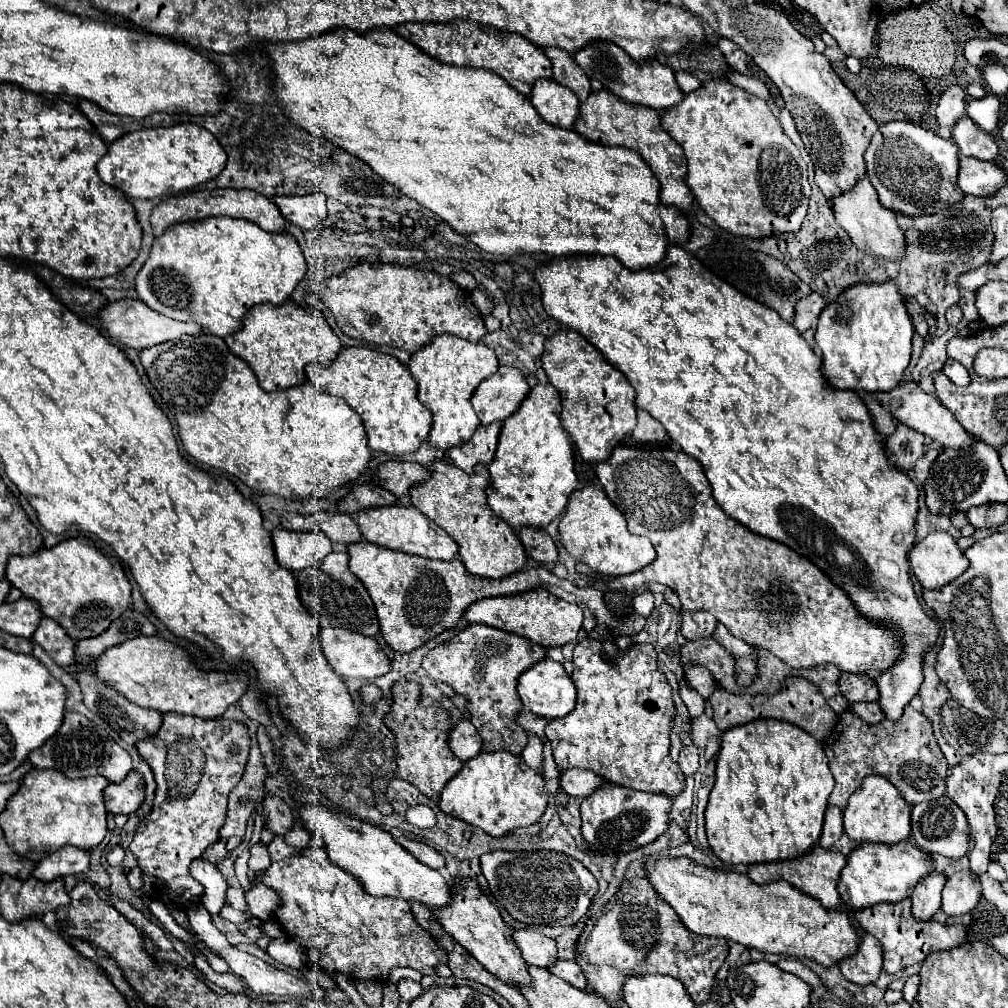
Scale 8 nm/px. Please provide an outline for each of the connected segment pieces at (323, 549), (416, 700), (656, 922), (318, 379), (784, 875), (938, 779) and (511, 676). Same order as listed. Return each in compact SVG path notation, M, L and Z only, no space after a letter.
M276 529L272 533L272 541L278 563L290 571L312 567L332 553L332 543L324 531Z
M408 679L396 681L392 685L392 709L386 715L384 723L396 735L398 777L410 781L426 797L436 801L440 791L444 789L444 785L460 771L462 761L452 753L452 749L448 745L448 735L454 729L450 715L442 707L436 707L436 705L422 707L420 691L422 691L420 683L414 683Z
M646 877L624 879L618 893L598 913L594 913L580 933L576 961L590 987L600 991L612 1007L622 999L622 983L630 975L662 973L682 981L694 1003L706 1003L714 987L714 975L728 955L726 939L710 939L682 927L676 911L660 899Z
M348 347L338 353L338 357L328 365L320 367L320 363L308 363L308 379L320 387L322 391L342 397L362 419L368 447L372 451L382 451L388 455L408 455L420 447L420 443L426 441L432 425L432 413L418 401L416 397L416 381L410 375L408 367L402 365L394 355L386 355L380 351L372 351L368 347Z
M814 845L806 855L802 855L802 859L790 859L786 863L760 863L754 867L748 867L748 877L756 883L770 883L770 881L786 879L796 889L818 899L826 909L836 909L836 907L840 907L840 897L836 891L836 879L838 879L840 871L844 869L844 865L846 865L846 857L842 853Z
M910 705L904 707L904 713L898 721L882 719L882 723L876 723L874 727L862 723L862 719L858 719L858 715L848 709L838 715L838 723L826 740L826 745L836 753L836 759L830 763L836 787L828 799L828 805L844 809L848 797L858 789L866 775L886 777L910 805L916 805L920 801L932 801L946 793L946 757L936 743L930 719L926 719Z
M476 623L458 631L450 641L438 643L432 651L428 651L422 657L422 667L434 681L444 681L456 693L468 697L468 719L484 739L482 751L506 749L520 755L528 741L528 733L516 723L516 715L522 711L516 683L522 671L538 663L544 655L546 647L538 647L538 643L530 643L530 639Z

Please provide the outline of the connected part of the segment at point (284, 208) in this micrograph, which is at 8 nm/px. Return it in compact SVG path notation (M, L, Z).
M310 193L310 195L276 195L272 201L278 205L282 217L302 229L314 229L326 219L326 195Z

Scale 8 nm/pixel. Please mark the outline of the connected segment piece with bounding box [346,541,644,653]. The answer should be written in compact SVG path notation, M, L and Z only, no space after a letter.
M368 541L352 543L346 547L350 555L350 571L364 583L368 595L372 597L380 621L380 631L386 643L394 651L408 653L426 641L434 639L442 631L454 627L466 607L478 599L498 597L498 595L514 595L522 591L530 591L536 587L546 587L558 599L580 603L588 607L596 621L606 625L612 635L636 635L644 629L644 617L638 613L630 613L628 617L614 617L614 613L606 607L602 599L602 591L596 587L578 587L568 579L556 577L546 567L536 567L530 571L518 571L514 575L506 575L502 579L486 579L466 571L462 561L434 561L434 559L420 559L416 555L406 555L404 551L390 551L384 547L376 547Z

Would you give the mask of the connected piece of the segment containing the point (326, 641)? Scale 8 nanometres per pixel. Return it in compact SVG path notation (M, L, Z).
M326 627L320 630L320 644L328 663L344 679L380 677L392 669L392 661L374 637L358 635L340 627Z

